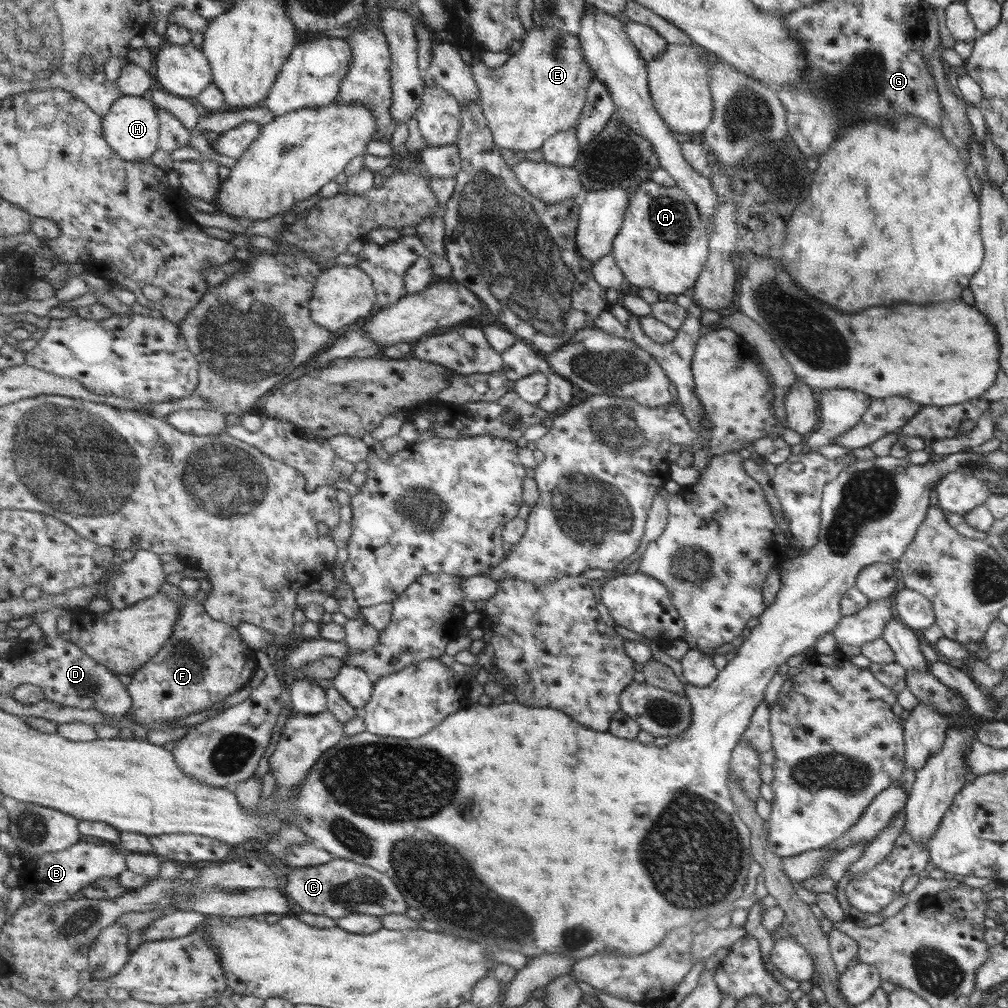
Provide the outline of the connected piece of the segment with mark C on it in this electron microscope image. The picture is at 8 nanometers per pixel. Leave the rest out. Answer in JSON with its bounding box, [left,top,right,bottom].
[283,857,410,919]

